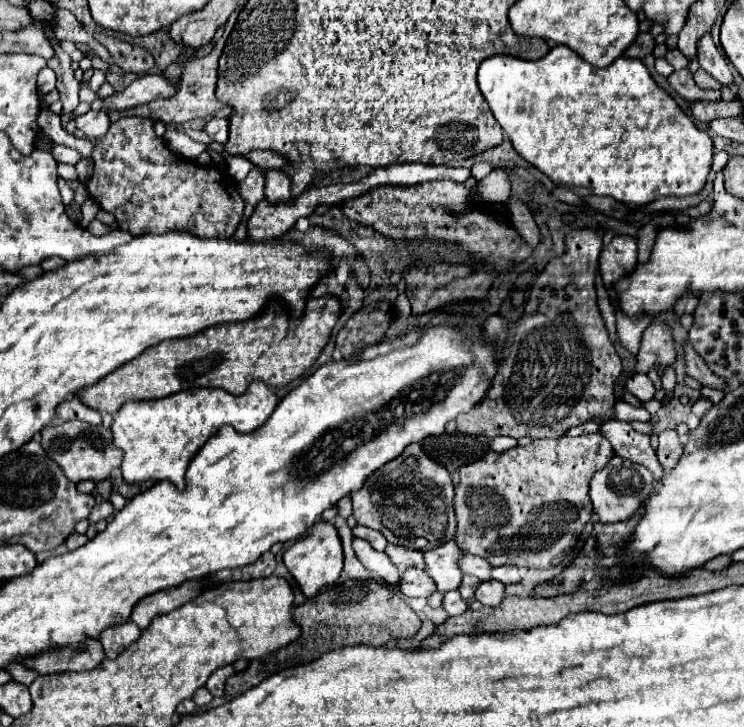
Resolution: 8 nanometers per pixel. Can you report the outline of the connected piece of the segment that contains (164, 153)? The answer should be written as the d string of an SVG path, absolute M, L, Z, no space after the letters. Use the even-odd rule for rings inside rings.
M122 117L110 125L108 133L100 139L88 139L94 143L92 161L94 173L88 179L86 187L90 197L108 213L116 217L118 229L128 231L130 235L142 233L164 233L172 229L184 229L200 237L234 237L234 231L242 219L244 201L236 191L234 177L228 171L216 167L202 167L194 161L182 159L172 153L164 139L154 133L154 121L148 117Z

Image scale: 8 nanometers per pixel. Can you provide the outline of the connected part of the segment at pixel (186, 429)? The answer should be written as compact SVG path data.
M254 381L242 395L232 395L224 389L192 389L168 395L164 399L132 401L120 407L116 419L110 425L112 443L124 451L120 465L126 483L162 481L170 479L178 487L184 481L184 473L192 457L202 445L220 429L220 425L232 425L238 433L250 433L258 429L278 405L276 393L262 381Z

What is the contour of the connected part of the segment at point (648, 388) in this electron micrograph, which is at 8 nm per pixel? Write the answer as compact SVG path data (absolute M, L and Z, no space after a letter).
M638 373L626 381L625 389L640 401L650 401L654 399L654 393L656 393L652 381L646 375L638 375Z

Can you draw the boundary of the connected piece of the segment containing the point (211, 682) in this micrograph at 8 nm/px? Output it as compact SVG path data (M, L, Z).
M226 665L226 667L220 667L220 669L216 669L210 677L208 677L208 681L206 681L206 689L214 695L214 697L222 697L224 695L224 683L226 683L226 679L230 677L230 675L234 675L236 671L234 671L234 667L232 665Z

